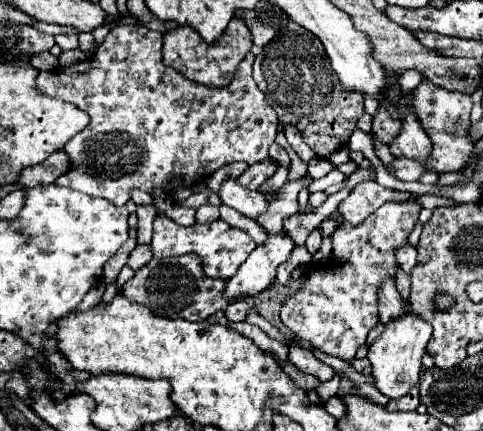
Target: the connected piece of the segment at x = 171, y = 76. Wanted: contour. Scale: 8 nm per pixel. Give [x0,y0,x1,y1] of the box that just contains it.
[36,24,278,206]

